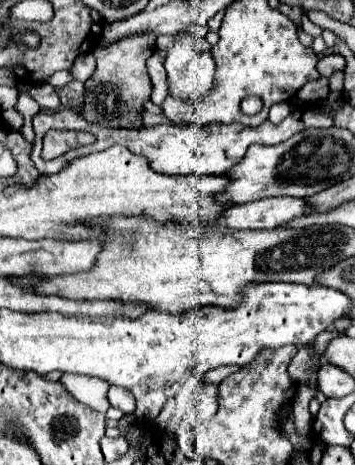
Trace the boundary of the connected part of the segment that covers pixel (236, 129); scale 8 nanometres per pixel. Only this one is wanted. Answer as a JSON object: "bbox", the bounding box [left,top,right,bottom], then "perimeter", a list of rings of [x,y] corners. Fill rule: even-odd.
{"bbox":[31,106,333,176],"perimeter":[[[305,106],[301,110],[291,112],[279,126],[273,126],[269,120],[263,126],[257,128],[245,128],[239,122],[231,122],[231,124],[207,124],[207,126],[198,126],[196,124],[157,124],[157,126],[141,126],[141,128],[107,128],[107,126],[99,126],[93,122],[87,122],[83,116],[79,116],[79,112],[73,112],[69,108],[57,110],[57,112],[37,112],[33,116],[33,130],[35,130],[35,144],[33,144],[33,152],[31,152],[31,160],[35,162],[39,174],[51,174],[63,168],[63,164],[67,164],[71,158],[89,154],[89,152],[99,152],[105,150],[113,144],[123,144],[127,146],[131,152],[135,154],[143,154],[149,160],[149,166],[153,170],[159,170],[163,174],[197,174],[197,176],[213,176],[213,174],[223,174],[227,172],[231,166],[235,166],[243,154],[247,152],[247,148],[251,144],[279,144],[285,142],[287,138],[291,138],[293,134],[305,130],[305,128],[329,128],[333,126],[333,116],[331,114],[319,114],[313,110],[313,106]],[[47,130],[87,130],[91,134],[97,136],[95,144],[89,146],[79,146],[75,150],[65,152],[63,156],[45,162],[41,160],[41,152],[43,147],[43,137]]]}

